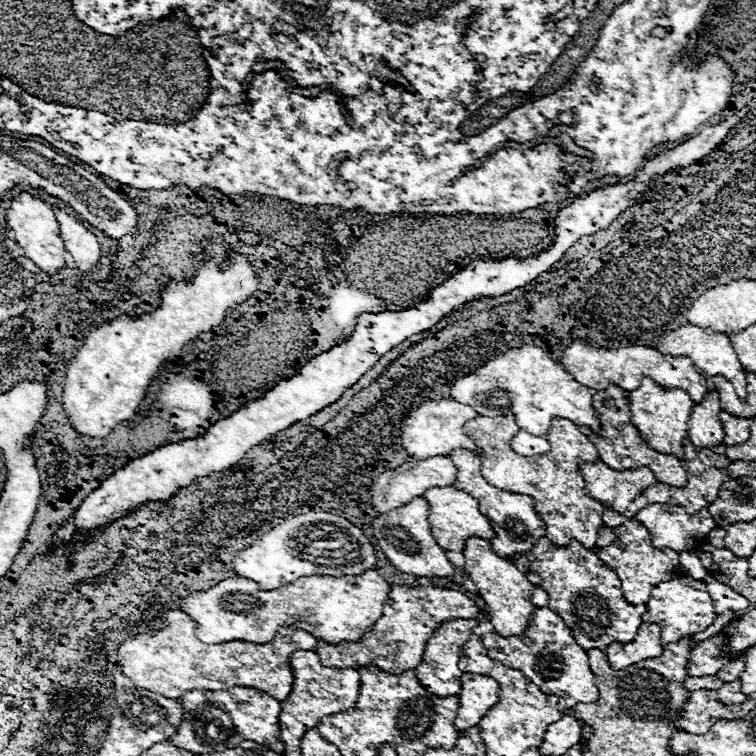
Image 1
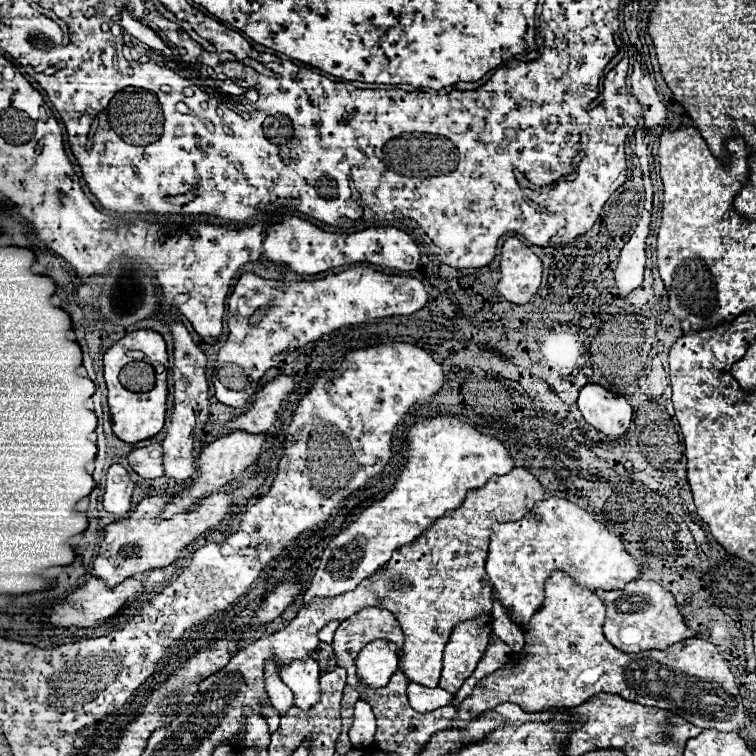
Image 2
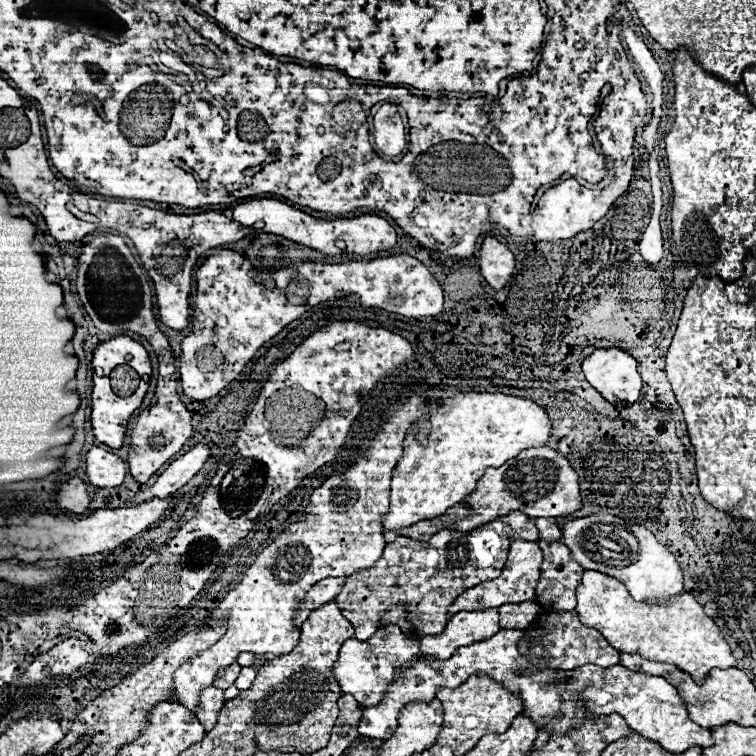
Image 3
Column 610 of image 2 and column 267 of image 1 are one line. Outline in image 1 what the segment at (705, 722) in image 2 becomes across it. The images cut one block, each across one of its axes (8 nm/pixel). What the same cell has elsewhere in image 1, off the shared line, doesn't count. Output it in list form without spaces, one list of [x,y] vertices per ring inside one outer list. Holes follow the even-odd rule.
[[[280,628],[274,642],[270,644],[248,644],[244,642],[242,644],[242,652],[244,654],[238,654],[234,660],[234,682],[238,686],[246,686],[246,688],[258,688],[266,694],[272,694],[272,698],[276,700],[286,700],[290,690],[292,690],[292,684],[294,684],[294,674],[292,674],[292,666],[290,666],[290,656],[292,652],[296,650],[312,650],[316,652],[316,646],[318,646],[318,640],[304,632],[304,630],[292,630],[292,628]]]

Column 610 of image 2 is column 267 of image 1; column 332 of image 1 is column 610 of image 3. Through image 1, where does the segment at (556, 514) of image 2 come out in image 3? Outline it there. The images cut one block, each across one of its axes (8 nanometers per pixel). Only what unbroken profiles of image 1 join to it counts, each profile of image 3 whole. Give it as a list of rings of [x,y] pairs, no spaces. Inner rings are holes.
[[[592,514],[564,524],[562,532],[564,544],[570,548],[574,560],[584,566],[584,570],[596,570],[618,578],[640,602],[660,602],[684,592],[682,572],[676,556],[644,526],[628,524],[612,514]]]

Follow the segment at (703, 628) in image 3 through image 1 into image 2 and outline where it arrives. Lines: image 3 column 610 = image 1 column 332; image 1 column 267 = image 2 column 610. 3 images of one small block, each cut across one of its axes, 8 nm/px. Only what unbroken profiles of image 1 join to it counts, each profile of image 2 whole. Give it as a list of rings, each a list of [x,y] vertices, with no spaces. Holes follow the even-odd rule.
[[[632,580],[620,590],[596,590],[596,596],[606,606],[604,636],[610,644],[624,652],[664,650],[680,640],[694,638],[696,634],[684,624],[682,614],[676,608],[674,596],[654,580]]]

